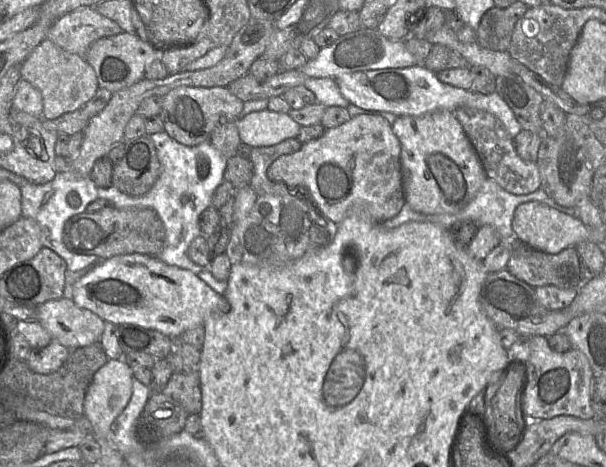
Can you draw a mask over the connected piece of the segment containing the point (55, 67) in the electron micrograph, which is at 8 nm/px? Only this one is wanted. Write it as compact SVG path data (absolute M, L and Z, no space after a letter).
M49 39L40 43L21 64L21 77L36 87L43 96L44 119L81 109L97 92L99 83L92 66L83 56L68 52Z

